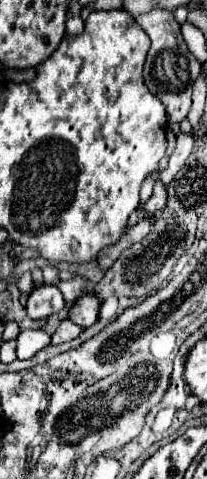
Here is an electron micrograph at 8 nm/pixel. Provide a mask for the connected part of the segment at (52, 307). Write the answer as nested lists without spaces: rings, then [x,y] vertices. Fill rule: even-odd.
[[[44,285],[40,289],[34,289],[26,305],[30,319],[48,319],[62,309],[64,309],[64,297],[60,289],[54,285]]]

